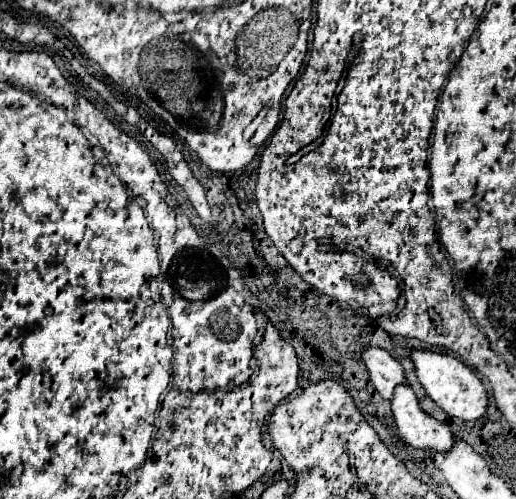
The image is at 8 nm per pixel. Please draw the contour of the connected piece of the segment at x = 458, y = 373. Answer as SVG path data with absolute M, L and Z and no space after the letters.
M411 350L411 362L415 366L415 374L421 386L425 388L427 396L433 402L437 402L437 406L443 412L447 412L453 418L461 418L461 420L477 420L485 414L485 406L487 406L485 388L467 364L459 362L453 356L439 354L433 350Z

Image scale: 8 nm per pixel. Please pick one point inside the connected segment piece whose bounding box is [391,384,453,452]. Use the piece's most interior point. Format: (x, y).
(420, 430)

